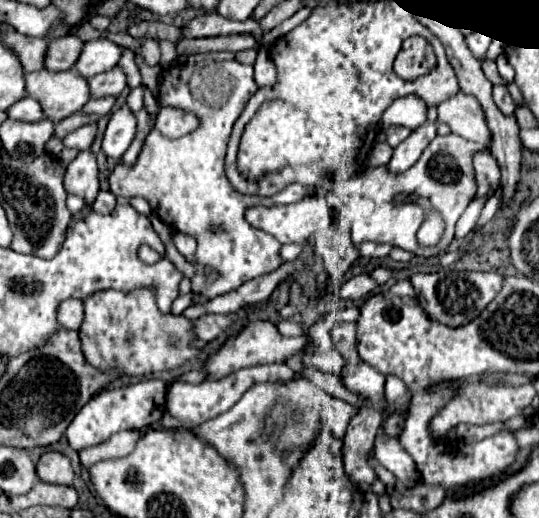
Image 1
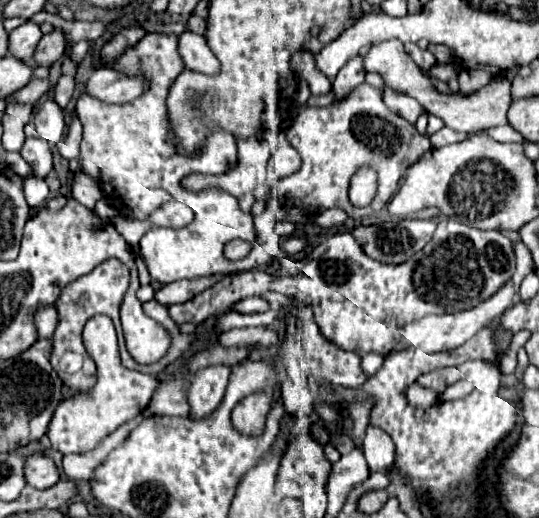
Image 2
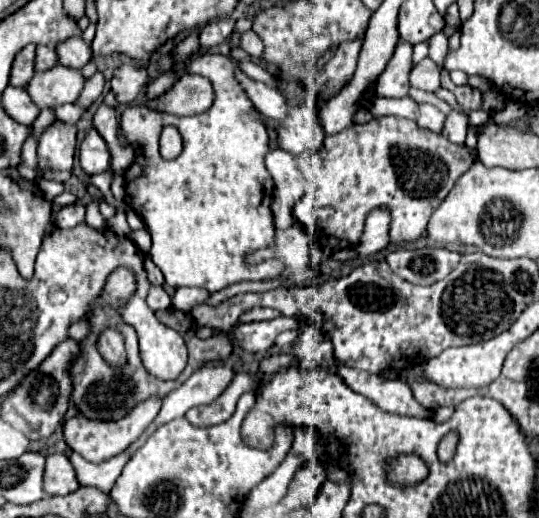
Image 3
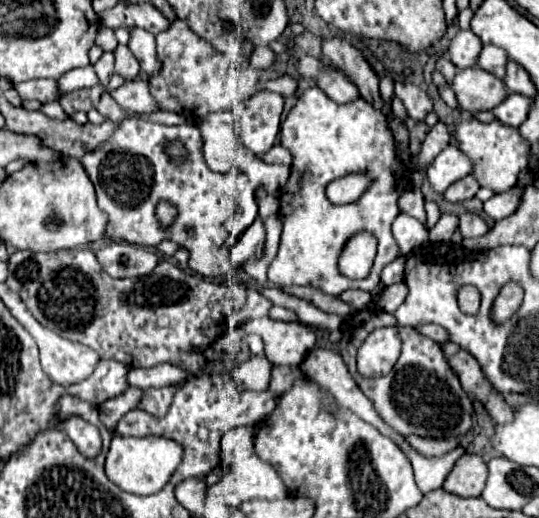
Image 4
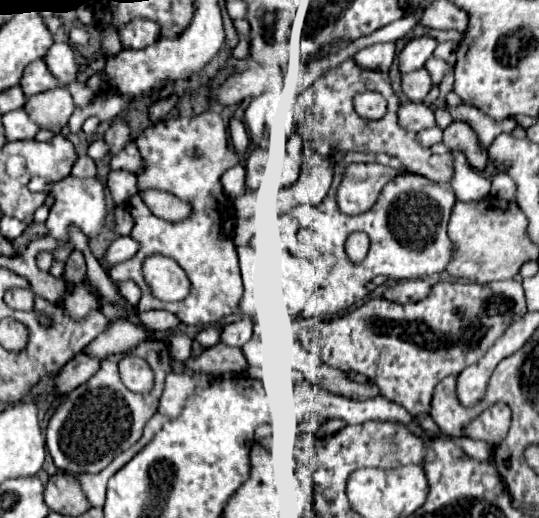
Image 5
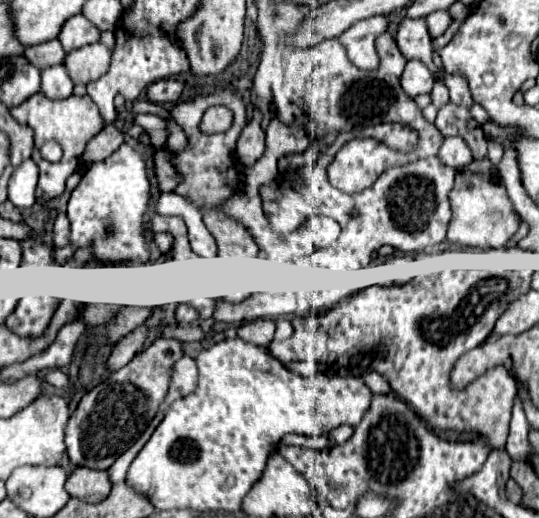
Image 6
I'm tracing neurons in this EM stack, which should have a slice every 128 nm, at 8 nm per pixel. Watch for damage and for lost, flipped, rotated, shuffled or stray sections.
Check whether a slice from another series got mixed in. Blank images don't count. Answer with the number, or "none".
none

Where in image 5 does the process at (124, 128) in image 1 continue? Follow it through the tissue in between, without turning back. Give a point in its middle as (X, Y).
(79, 202)

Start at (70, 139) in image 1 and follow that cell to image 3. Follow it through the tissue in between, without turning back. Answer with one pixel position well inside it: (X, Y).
(66, 114)

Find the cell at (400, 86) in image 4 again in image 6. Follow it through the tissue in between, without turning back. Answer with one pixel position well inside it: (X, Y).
(156, 126)

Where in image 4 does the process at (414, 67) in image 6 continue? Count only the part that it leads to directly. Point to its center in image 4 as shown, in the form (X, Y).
(134, 96)

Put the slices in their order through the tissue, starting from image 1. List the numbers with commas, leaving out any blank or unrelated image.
1, 2, 3, 4, 5, 6

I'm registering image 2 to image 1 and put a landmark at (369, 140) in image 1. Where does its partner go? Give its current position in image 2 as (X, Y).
(297, 101)

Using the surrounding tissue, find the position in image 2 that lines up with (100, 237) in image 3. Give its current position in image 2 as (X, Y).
(85, 231)

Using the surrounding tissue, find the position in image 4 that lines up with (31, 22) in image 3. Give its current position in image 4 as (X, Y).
(518, 28)

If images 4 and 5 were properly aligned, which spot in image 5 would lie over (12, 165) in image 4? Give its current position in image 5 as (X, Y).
(533, 196)

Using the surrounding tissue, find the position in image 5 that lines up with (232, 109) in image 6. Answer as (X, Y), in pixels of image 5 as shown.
(211, 146)

